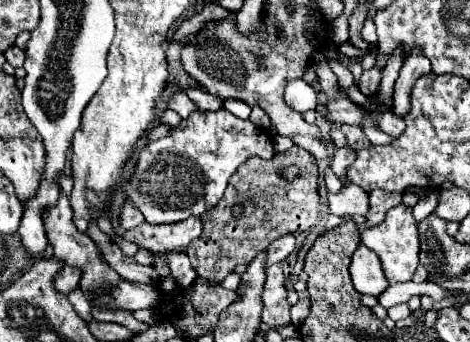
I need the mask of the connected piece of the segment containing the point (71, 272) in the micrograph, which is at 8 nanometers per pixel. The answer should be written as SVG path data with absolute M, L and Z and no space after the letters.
M64 265L64 267L60 269L60 273L58 273L58 277L54 277L54 287L56 287L58 293L68 295L70 291L78 289L80 277L82 277L82 271L80 271L80 269Z

